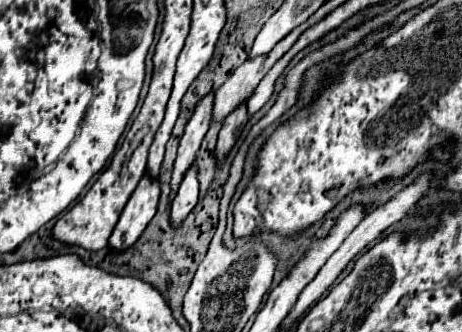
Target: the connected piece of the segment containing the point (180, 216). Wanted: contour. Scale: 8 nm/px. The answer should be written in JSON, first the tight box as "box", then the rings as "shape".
{"box":[172,165,198,225],"shape":[[[190,165],[188,173],[184,173],[184,179],[172,199],[172,223],[180,225],[186,215],[192,211],[192,207],[198,203],[198,167]]]}

